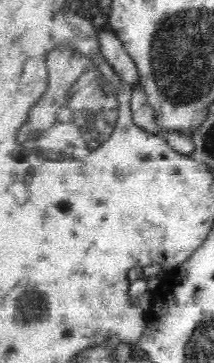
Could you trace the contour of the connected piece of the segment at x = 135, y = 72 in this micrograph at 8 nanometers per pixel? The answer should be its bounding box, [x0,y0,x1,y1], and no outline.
[99,28,141,90]

